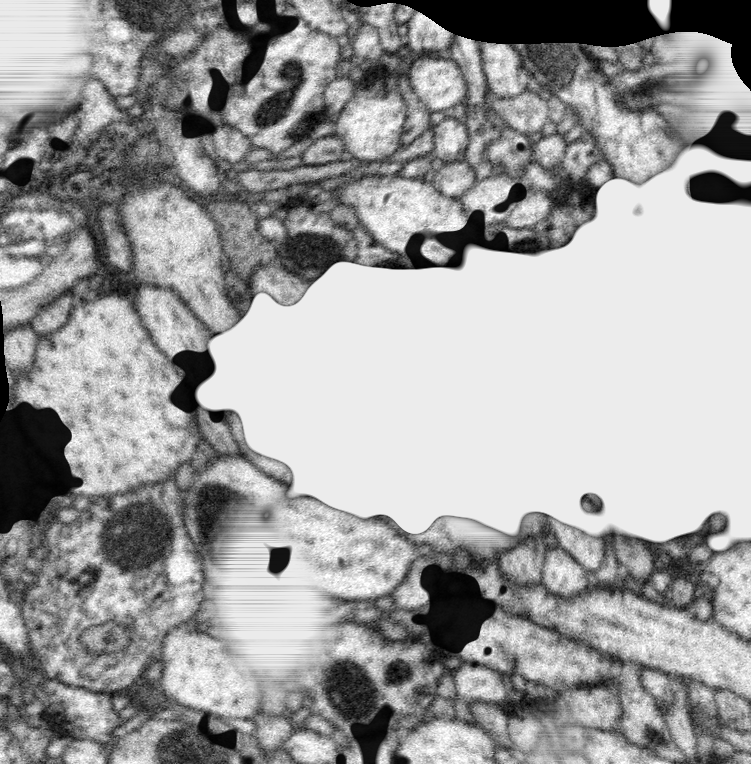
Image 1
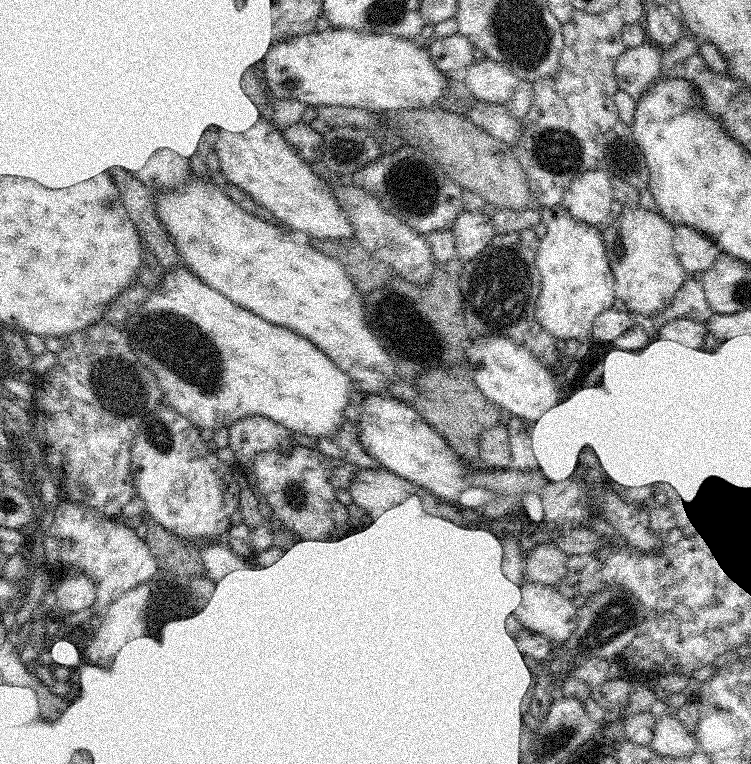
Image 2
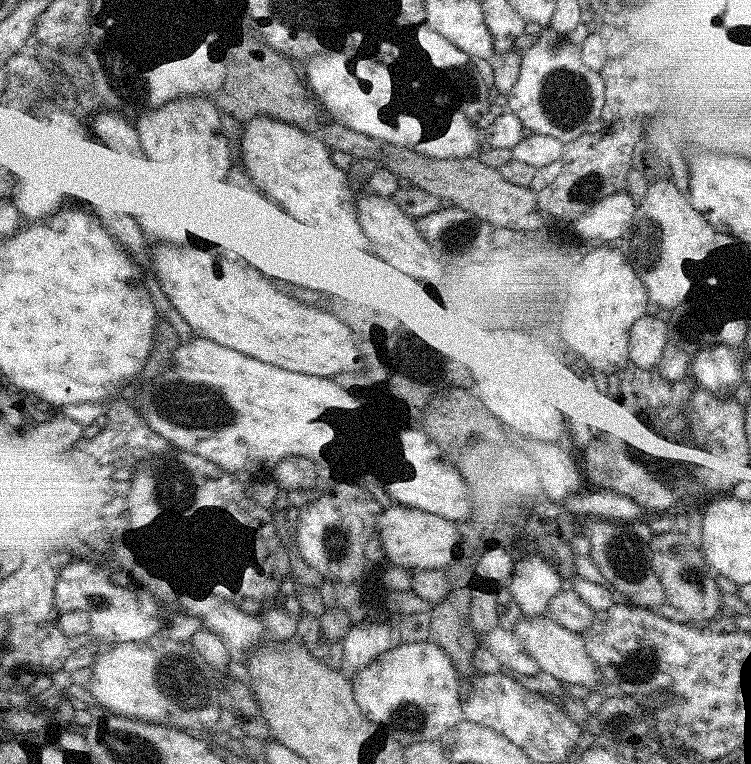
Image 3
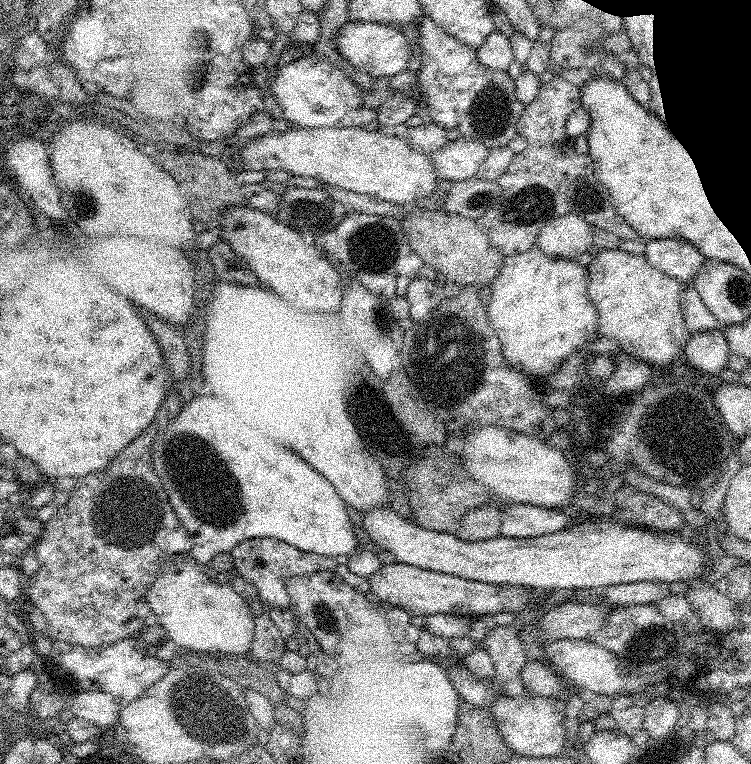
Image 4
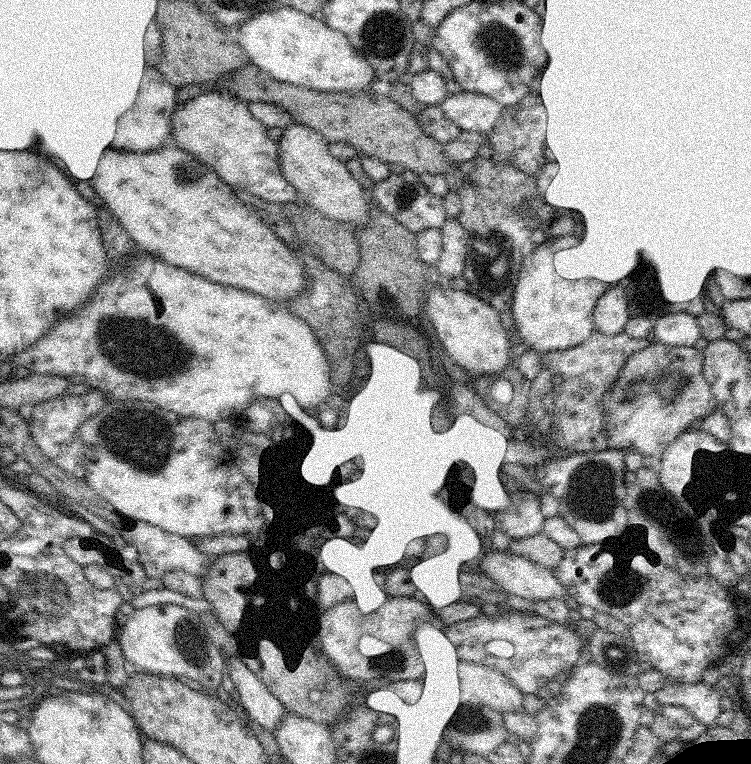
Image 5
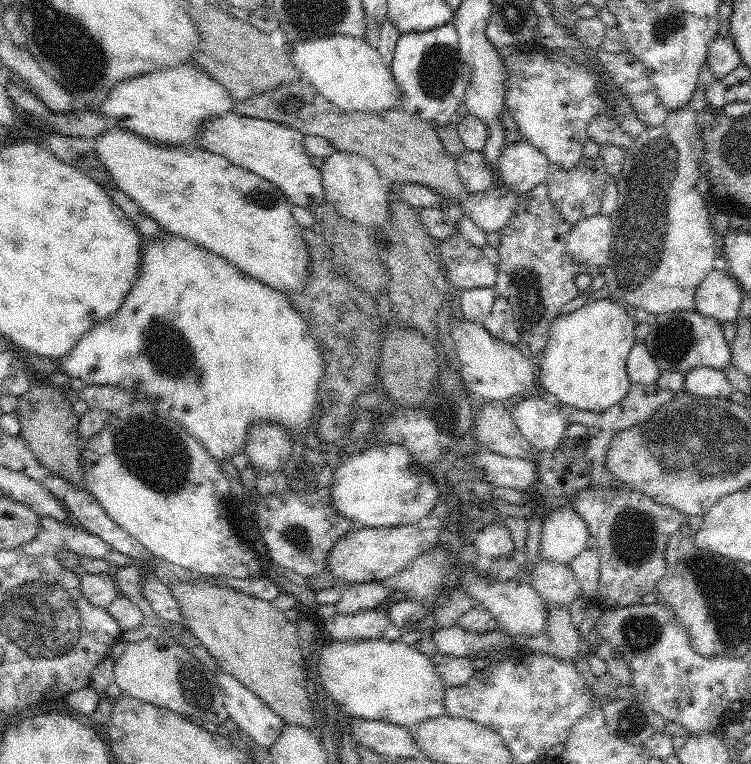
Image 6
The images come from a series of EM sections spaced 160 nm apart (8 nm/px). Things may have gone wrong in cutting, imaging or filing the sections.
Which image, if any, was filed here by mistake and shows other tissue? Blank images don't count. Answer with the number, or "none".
none

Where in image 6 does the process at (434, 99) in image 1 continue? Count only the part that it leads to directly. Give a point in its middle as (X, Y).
(409, 5)

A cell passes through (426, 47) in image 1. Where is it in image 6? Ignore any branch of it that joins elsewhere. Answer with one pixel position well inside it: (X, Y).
(484, 98)

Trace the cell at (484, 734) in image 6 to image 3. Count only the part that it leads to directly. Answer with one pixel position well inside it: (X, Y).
(468, 743)

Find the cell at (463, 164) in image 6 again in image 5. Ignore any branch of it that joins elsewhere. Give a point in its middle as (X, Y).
(434, 123)

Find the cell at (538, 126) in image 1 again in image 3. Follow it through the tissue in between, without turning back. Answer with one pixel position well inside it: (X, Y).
(567, 16)

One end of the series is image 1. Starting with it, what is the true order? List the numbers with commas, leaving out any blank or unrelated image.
1, 4, 2, 3, 5, 6

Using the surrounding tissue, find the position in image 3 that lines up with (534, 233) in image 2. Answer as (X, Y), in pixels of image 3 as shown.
(564, 259)

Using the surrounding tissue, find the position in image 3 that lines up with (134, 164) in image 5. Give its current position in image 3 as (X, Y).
(165, 225)

